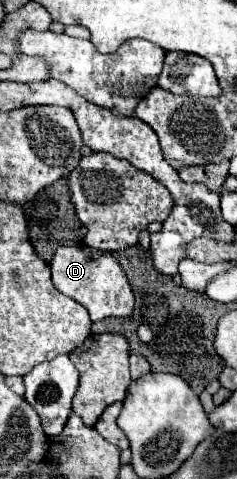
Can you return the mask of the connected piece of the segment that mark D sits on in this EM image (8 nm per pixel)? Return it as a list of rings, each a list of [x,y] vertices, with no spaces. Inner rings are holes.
[[[60,247],[50,261],[52,281],[60,293],[66,293],[70,299],[84,305],[90,313],[92,321],[100,321],[106,317],[128,317],[134,309],[134,293],[122,273],[120,263],[104,251],[96,251],[92,247]]]

